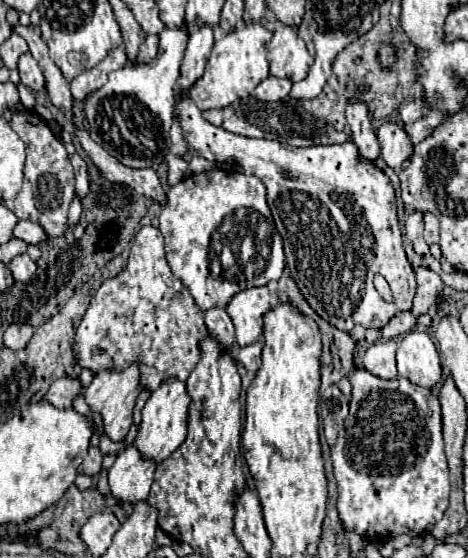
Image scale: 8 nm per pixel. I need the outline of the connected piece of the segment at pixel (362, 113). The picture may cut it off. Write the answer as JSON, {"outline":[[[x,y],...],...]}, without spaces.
{"outline":[[[351,101],[347,105],[347,123],[349,123],[351,141],[357,145],[361,159],[373,163],[379,157],[381,147],[379,147],[379,141],[377,141],[373,127],[371,127],[371,119],[367,115],[365,103]]]}

